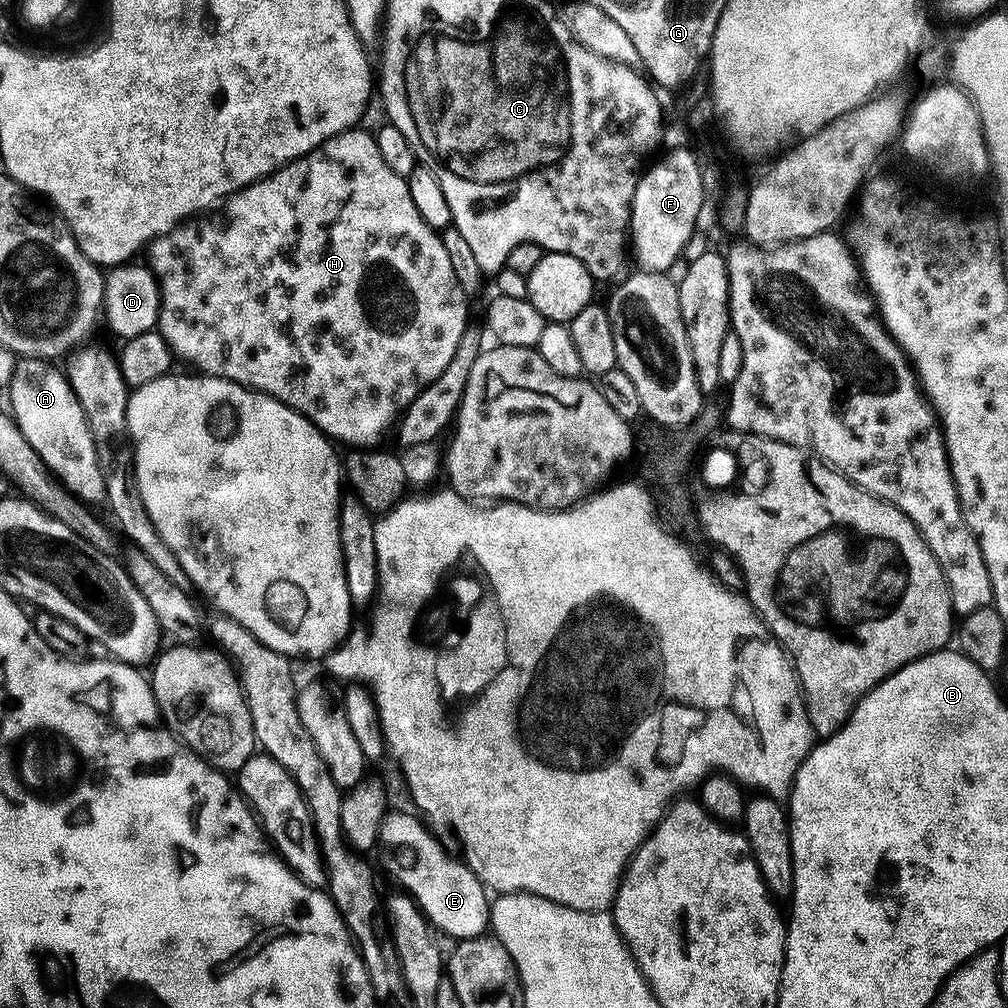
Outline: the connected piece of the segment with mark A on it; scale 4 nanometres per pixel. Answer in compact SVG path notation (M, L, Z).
M20 358L12 371L12 383L6 392L12 399L11 415L22 430L26 442L34 446L40 461L49 473L75 499L81 502L105 499L104 475L96 457L94 438L86 422L86 414L78 402L72 387L68 385L67 375L55 368L55 363L44 358Z

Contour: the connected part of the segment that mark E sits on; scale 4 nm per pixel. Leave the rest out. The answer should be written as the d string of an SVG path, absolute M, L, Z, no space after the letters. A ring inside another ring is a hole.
M389 811L380 824L379 843L382 848L384 844L384 860L393 878L400 883L397 885L415 900L433 929L443 935L455 937L458 941L485 935L490 924L489 893L463 859L456 857L455 860L428 833L429 825L419 815L416 816Z

